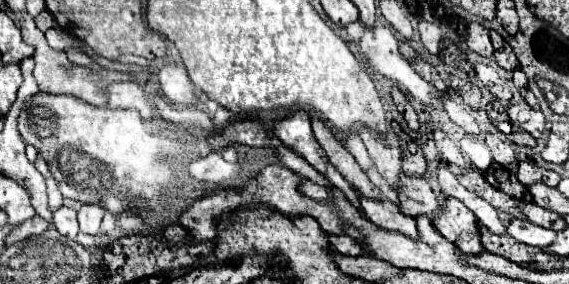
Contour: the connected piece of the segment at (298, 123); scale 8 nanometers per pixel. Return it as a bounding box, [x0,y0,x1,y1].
[274,111,360,207]

